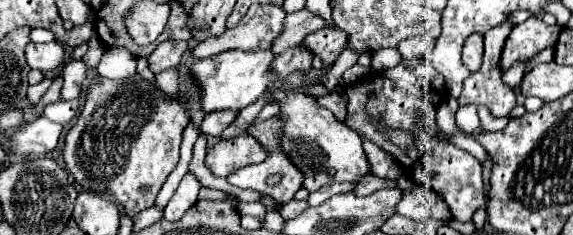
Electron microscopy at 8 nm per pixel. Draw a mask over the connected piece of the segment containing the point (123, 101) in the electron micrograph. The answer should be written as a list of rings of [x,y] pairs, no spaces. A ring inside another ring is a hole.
[[[138,73],[134,77],[120,81],[96,75],[86,91],[84,107],[74,127],[66,135],[66,145],[62,149],[66,169],[80,187],[96,193],[108,191],[110,195],[114,195],[116,203],[120,203],[126,209],[126,215],[134,217],[138,211],[154,205],[158,189],[168,179],[170,171],[176,167],[180,159],[182,133],[188,123],[190,123],[190,109],[186,95],[176,93],[176,97],[168,97],[158,85],[152,85]]]

